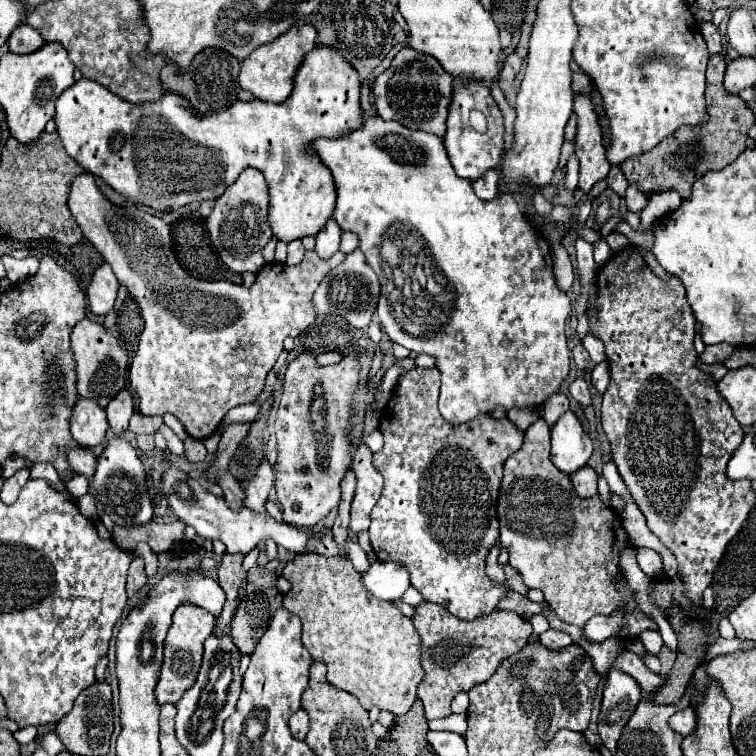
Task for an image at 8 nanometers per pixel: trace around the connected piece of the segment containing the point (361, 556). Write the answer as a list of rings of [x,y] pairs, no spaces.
[[[351,538],[347,540],[347,544],[345,544],[345,550],[347,550],[347,556],[349,556],[349,560],[353,562],[353,568],[357,570],[357,572],[361,572],[361,574],[365,574],[367,570],[369,570],[369,560],[367,560],[367,554],[363,552],[363,548],[357,544],[357,542],[353,542]]]

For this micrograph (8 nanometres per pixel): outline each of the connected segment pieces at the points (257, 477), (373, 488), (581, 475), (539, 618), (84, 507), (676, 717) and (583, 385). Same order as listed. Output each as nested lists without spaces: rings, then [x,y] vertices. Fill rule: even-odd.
[[[261,462],[253,476],[241,480],[241,486],[245,490],[245,506],[255,514],[267,514],[265,502],[271,498],[271,488],[273,488],[271,466],[267,462]]]
[[[361,442],[355,450],[351,470],[357,474],[357,488],[355,498],[351,504],[351,524],[353,532],[361,532],[369,528],[369,514],[375,502],[379,500],[383,488],[383,476],[371,464],[371,450],[365,442]]]
[[[583,466],[577,474],[571,474],[571,482],[579,498],[591,498],[597,494],[597,474],[589,466]]]
[[[535,614],[535,616],[531,616],[529,618],[529,624],[531,624],[531,628],[533,628],[533,634],[543,634],[547,628],[549,628],[549,622],[547,622],[547,618],[543,616],[543,614]]]
[[[89,494],[81,496],[81,498],[77,500],[77,506],[79,506],[79,512],[81,512],[85,518],[89,518],[89,520],[97,520],[97,518],[99,518],[99,514],[97,514],[97,504],[95,504],[95,498],[91,498]]]
[[[683,708],[679,712],[675,712],[671,718],[669,718],[669,726],[681,734],[681,736],[687,736],[695,730],[695,714],[691,708]]]
[[[577,378],[575,382],[571,382],[569,386],[567,386],[567,392],[585,408],[585,406],[589,406],[591,404],[591,390],[589,390],[589,382],[587,382],[587,378]]]

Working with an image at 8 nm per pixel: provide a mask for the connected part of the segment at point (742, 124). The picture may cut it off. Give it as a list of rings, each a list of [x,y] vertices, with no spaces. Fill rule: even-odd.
[[[711,56],[707,66],[707,86],[705,86],[705,106],[709,120],[697,126],[679,126],[675,134],[663,138],[659,146],[627,158],[621,168],[629,182],[637,182],[645,192],[665,192],[677,190],[683,200],[691,196],[693,184],[709,170],[723,170],[731,164],[743,150],[747,142],[749,128],[755,126],[755,116],[749,106],[735,94],[727,94],[723,88],[725,78],[725,60],[723,56]],[[683,138],[683,148],[681,148]]]

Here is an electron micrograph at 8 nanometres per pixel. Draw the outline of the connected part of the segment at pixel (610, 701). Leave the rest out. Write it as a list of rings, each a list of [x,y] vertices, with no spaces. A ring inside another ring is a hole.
[[[609,670],[605,680],[605,692],[603,692],[603,704],[601,704],[601,716],[599,716],[599,736],[603,744],[615,754],[619,734],[631,714],[635,712],[641,698],[639,684],[625,672]]]

